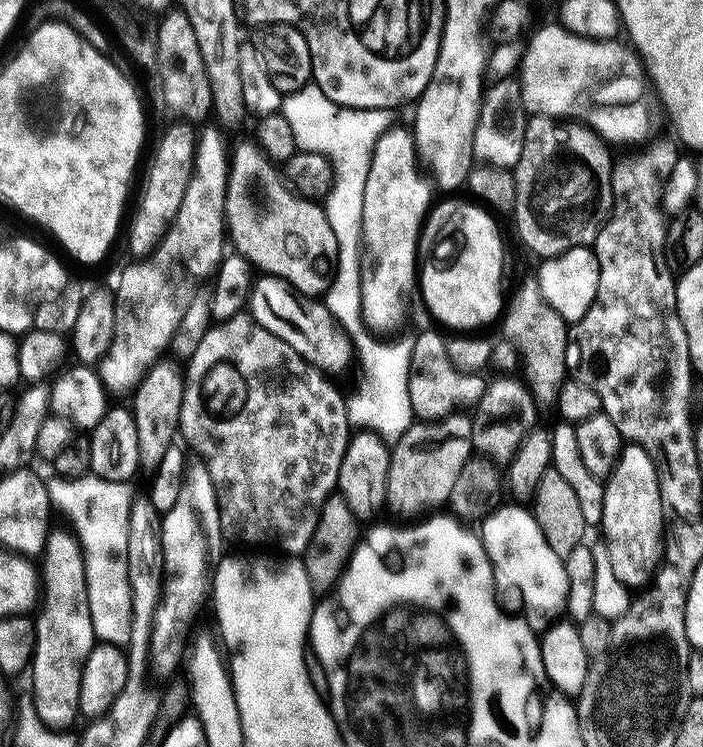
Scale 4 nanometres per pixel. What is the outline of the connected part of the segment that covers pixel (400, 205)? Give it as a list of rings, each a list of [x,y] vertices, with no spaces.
[[[407,127],[389,128],[374,146],[362,198],[362,314],[373,333],[392,332],[402,327],[408,316],[408,299],[418,288],[416,247],[420,244],[424,215],[432,204],[432,192],[433,185],[418,167],[411,131]]]

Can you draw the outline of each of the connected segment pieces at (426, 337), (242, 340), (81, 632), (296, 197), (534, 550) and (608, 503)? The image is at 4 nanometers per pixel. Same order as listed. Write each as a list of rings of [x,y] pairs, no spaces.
[[[436,332],[415,333],[413,353],[410,354],[409,392],[413,414],[417,421],[441,420],[471,409],[482,398],[486,387],[483,375],[459,372],[450,362],[444,349],[445,337]]]
[[[237,314],[230,317],[228,320],[221,320],[213,323],[211,327],[207,329],[202,338],[202,342],[198,342],[198,346],[194,350],[192,356],[187,357],[186,364],[188,364],[188,372],[183,377],[184,379],[184,397],[182,398],[181,416],[180,416],[180,427],[179,435],[184,436],[183,443],[187,445],[189,449],[193,448],[197,452],[199,463],[206,466],[206,470],[210,472],[210,482],[214,482],[214,490],[216,491],[216,500],[218,501],[218,510],[220,511],[220,531],[224,533],[225,537],[229,541],[237,540],[240,544],[273,544],[276,549],[281,553],[289,556],[299,557],[305,550],[308,549],[308,543],[310,538],[314,534],[314,526],[318,526],[318,518],[320,517],[320,511],[324,503],[328,501],[328,497],[333,495],[337,491],[340,482],[340,471],[342,470],[342,458],[348,452],[348,442],[350,439],[350,425],[347,420],[347,406],[345,404],[346,396],[345,393],[340,393],[334,385],[331,384],[329,377],[325,373],[321,372],[320,369],[316,368],[313,364],[307,364],[306,361],[298,355],[290,346],[286,346],[286,342],[282,342],[282,338],[278,338],[274,334],[270,334],[270,330],[266,330],[258,324],[258,322],[251,316],[251,314]]]
[[[49,531],[38,571],[42,579],[42,601],[34,616],[36,644],[30,661],[30,697],[46,727],[68,730],[80,716],[82,670],[90,650],[98,642],[90,619],[90,598],[86,594],[86,568],[80,544],[71,531]]]
[[[256,142],[233,149],[224,207],[226,232],[230,237],[230,244],[236,247],[233,249],[244,256],[261,273],[282,278],[303,296],[319,297],[327,292],[332,284],[332,276],[336,273],[340,240],[334,238],[334,230],[330,230],[330,222],[326,218],[323,207],[315,199],[308,199],[304,195],[297,194],[291,188],[292,193],[284,185],[279,170],[281,169],[264,155],[263,149]]]
[[[504,502],[496,507],[492,513],[478,524],[478,535],[480,541],[484,544],[486,554],[490,558],[490,566],[492,567],[492,573],[494,574],[494,582],[496,583],[496,599],[500,601],[505,612],[509,614],[522,613],[524,620],[534,630],[543,630],[548,627],[557,619],[556,616],[559,612],[563,613],[568,606],[568,579],[566,578],[566,570],[564,569],[564,557],[554,554],[554,550],[550,550],[550,542],[546,542],[546,534],[542,534],[542,526],[538,526],[535,516],[527,507],[521,506],[516,502]]]
[[[625,443],[621,450],[604,486],[599,527],[604,528],[603,551],[610,558],[610,566],[618,582],[625,584],[629,590],[640,590],[651,584],[664,554],[666,525],[656,467],[642,446]]]

